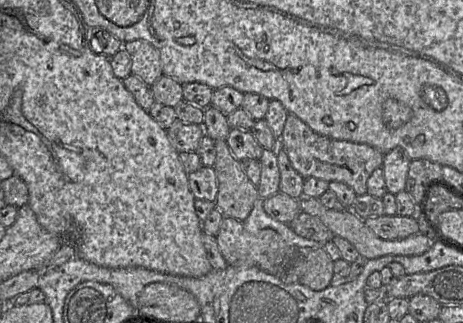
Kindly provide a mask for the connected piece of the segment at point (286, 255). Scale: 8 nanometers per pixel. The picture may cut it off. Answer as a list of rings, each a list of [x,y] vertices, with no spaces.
[[[223,217],[216,240],[229,266],[255,266],[276,277],[283,276],[298,255],[298,249],[285,241],[275,230],[266,228],[251,234],[245,230],[241,221],[233,217]]]

